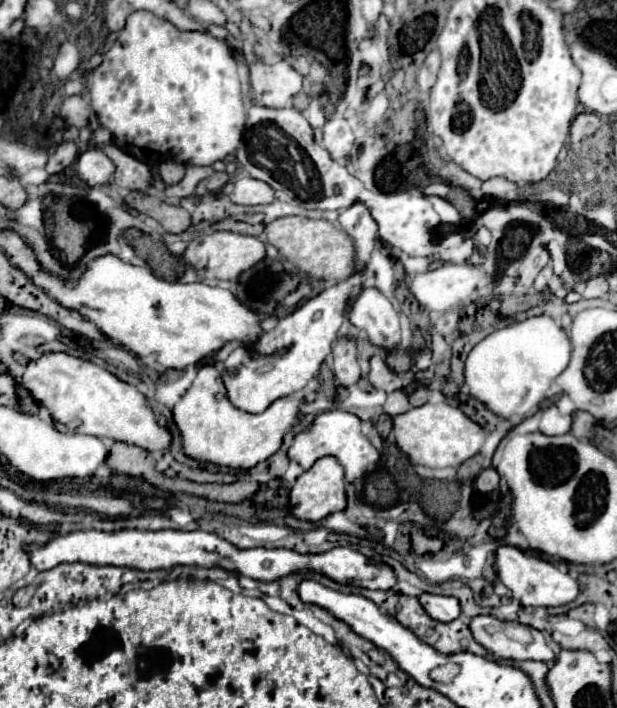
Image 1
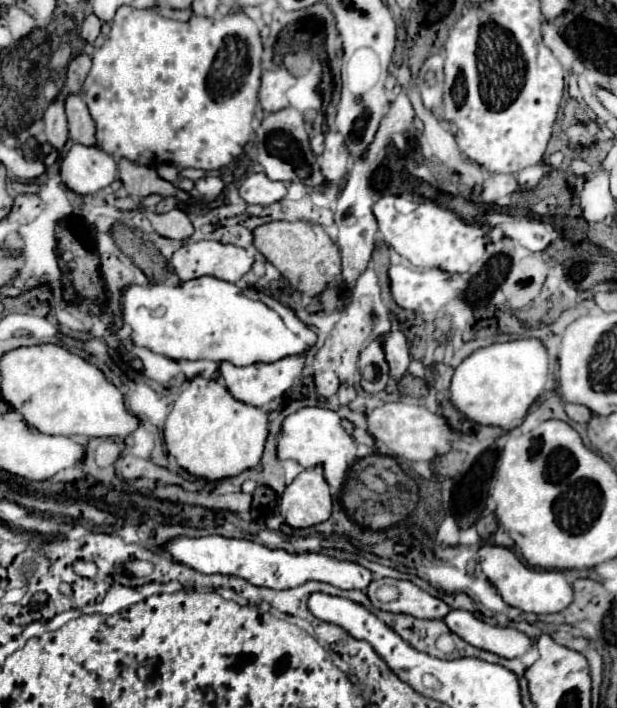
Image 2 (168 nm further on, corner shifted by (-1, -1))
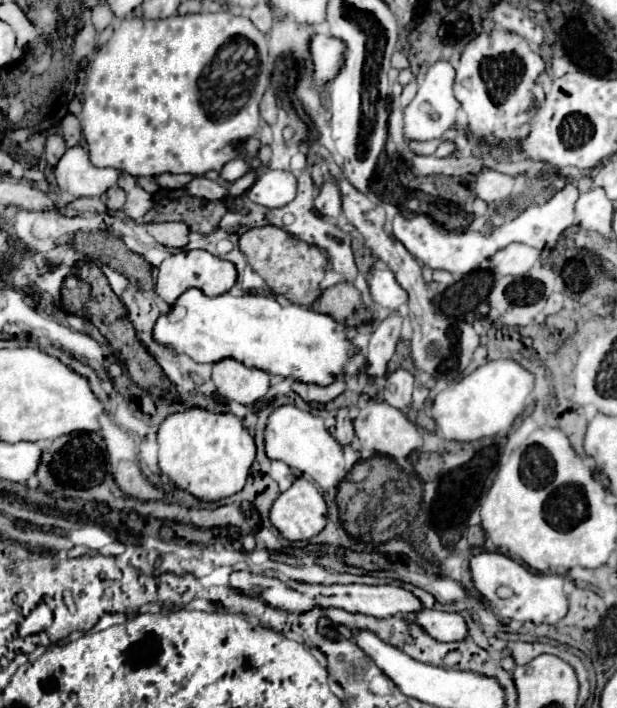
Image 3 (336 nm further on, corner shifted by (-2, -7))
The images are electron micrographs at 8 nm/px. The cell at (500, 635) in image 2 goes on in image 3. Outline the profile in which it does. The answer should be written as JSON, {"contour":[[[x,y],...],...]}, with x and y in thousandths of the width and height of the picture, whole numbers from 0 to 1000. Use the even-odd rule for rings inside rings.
{"contour":[[[686,859],[686,864],[676,864],[669,873],[676,881],[686,881],[692,895],[712,907],[741,907],[757,901],[757,881],[747,867]]]}

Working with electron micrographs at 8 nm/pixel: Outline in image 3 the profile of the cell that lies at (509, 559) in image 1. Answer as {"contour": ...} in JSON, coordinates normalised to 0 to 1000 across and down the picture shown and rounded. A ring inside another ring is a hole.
{"contour":[[[780,780],[763,788],[763,814],[770,831],[793,845],[799,862],[809,873],[828,873],[844,879],[867,879],[867,881],[890,881],[896,873],[909,873],[919,864],[919,842],[912,836],[912,816],[900,811],[864,811],[841,794],[828,791],[825,785],[806,780]],[[809,831],[825,831],[828,842],[812,845],[806,842]],[[887,839],[887,842],[880,842]],[[906,859],[906,862],[903,862]]]}

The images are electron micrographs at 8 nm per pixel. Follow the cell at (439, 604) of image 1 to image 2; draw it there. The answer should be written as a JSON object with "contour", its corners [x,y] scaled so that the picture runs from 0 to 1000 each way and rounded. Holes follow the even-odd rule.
{"contour":[[[616,816],[616,819],[603,819],[600,828],[593,831],[593,839],[603,850],[603,856],[616,859],[616,862],[632,862],[632,864],[648,864],[648,867],[665,867],[671,873],[720,873],[726,867],[726,856],[713,847],[703,845],[700,839],[681,833],[677,828],[671,828],[661,819],[639,819],[639,816]],[[613,828],[642,828],[648,842],[629,853],[619,853],[606,845],[606,836]]]}

